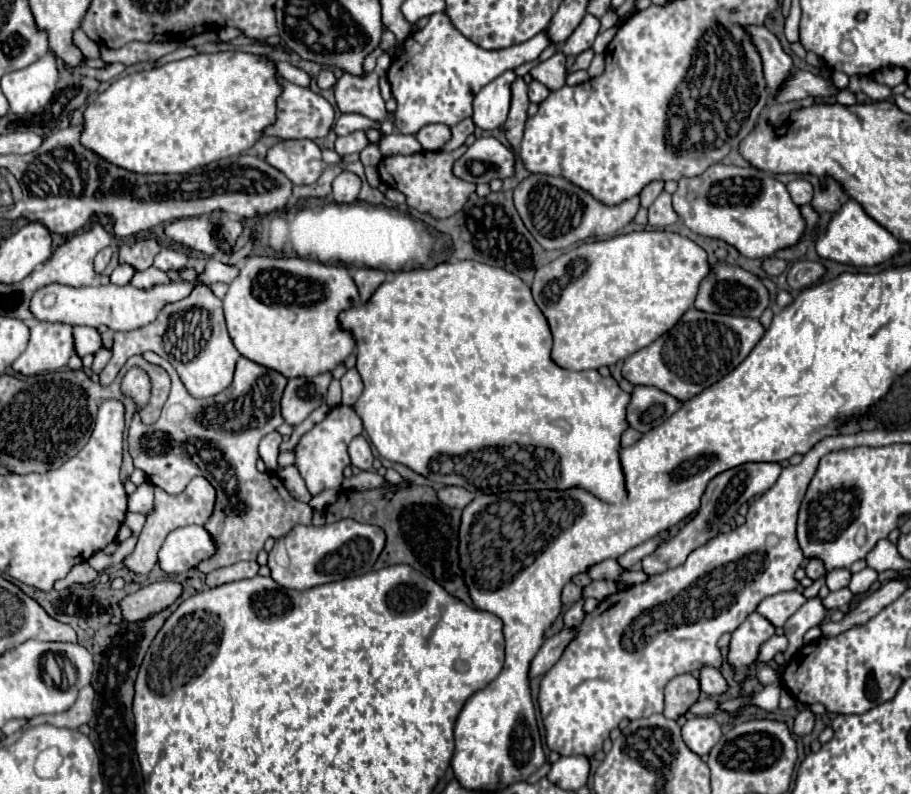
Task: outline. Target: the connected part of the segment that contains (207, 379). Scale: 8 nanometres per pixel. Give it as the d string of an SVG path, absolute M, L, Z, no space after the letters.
M180 268L178 278L182 282L192 284L190 296L186 296L174 304L166 304L166 308L162 308L162 312L158 314L158 318L142 328L136 328L132 332L114 334L112 358L110 358L108 366L100 372L102 386L108 386L114 382L120 368L124 366L124 362L130 356L142 354L146 350L152 350L158 356L162 356L164 360L168 360L176 368L182 384L194 398L214 396L230 386L234 366L236 366L236 360L240 358L240 352L234 348L234 344L228 336L224 312L222 312L222 300L216 298L210 292L210 288L198 280L198 272L194 268Z

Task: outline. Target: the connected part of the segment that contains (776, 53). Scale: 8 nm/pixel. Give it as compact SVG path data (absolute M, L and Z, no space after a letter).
M748 26L748 32L752 34L752 40L762 56L770 96L778 96L778 88L782 88L782 84L790 78L790 72L794 72L794 62L784 52L780 40L766 26Z

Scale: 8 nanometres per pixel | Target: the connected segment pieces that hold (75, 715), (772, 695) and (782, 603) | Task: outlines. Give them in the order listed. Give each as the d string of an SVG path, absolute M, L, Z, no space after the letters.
M86 686L86 688L82 688L76 704L70 710L60 712L60 714L50 714L50 716L36 716L28 722L28 726L52 724L52 726L62 726L62 728L78 728L78 726L90 722L90 718L94 714L92 702L94 702L94 688Z
M770 684L764 686L764 688L759 693L753 696L747 705L738 709L737 713L739 714L742 710L752 705L756 705L766 711L774 711L779 707L780 694L780 684Z
M792 590L792 592L778 592L774 596L768 596L764 598L760 604L758 604L758 614L762 614L766 620L770 620L776 628L778 626L784 626L784 622L806 602L806 598L798 592L798 590Z

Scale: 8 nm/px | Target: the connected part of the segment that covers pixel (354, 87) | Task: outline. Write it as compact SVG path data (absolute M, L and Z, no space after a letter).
M384 52L377 59L374 72L368 72L366 76L350 76L350 72L342 72L334 86L338 108L382 122L386 118L386 108L378 90L378 78L386 76L391 63L391 57Z

